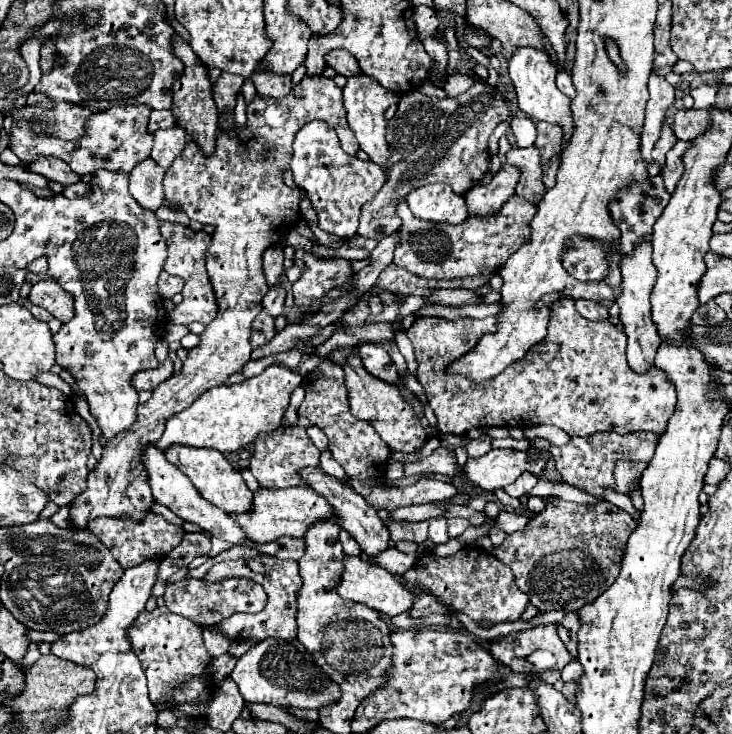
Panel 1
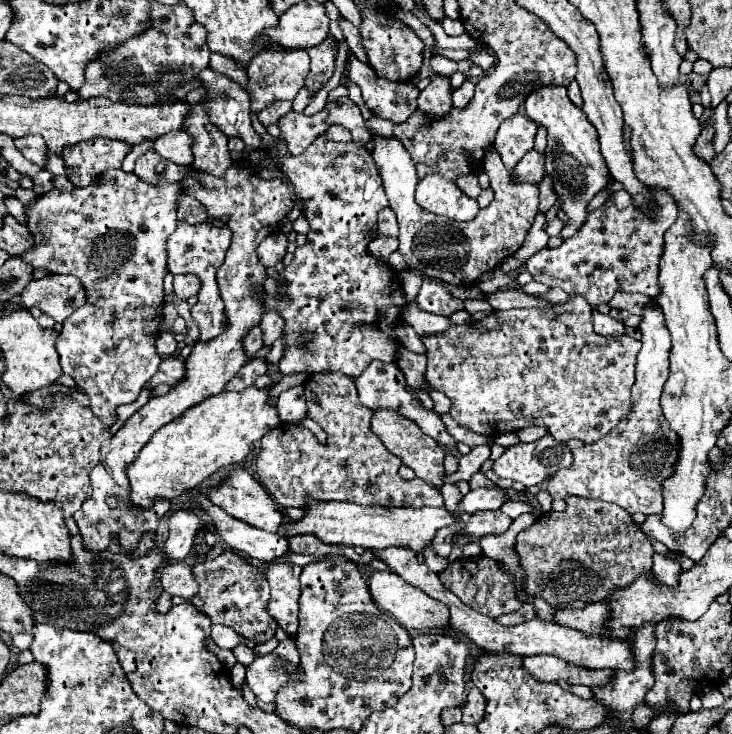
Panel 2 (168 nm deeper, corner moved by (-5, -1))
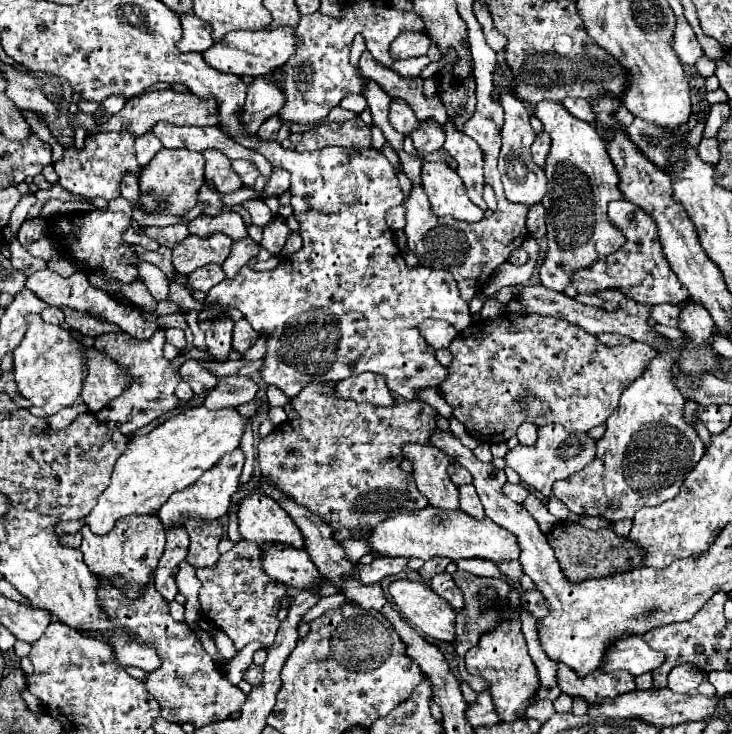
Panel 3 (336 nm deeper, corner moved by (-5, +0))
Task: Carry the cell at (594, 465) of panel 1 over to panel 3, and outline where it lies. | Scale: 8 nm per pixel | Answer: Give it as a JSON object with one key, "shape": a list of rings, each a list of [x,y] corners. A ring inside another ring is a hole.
{"shape":[[[659,351],[649,361],[643,375],[623,391],[619,409],[615,409],[615,413],[607,419],[607,431],[603,433],[595,447],[595,461],[591,461],[579,473],[573,473],[571,477],[557,481],[553,485],[553,495],[559,497],[569,507],[569,511],[603,517],[607,521],[617,521],[633,517],[635,511],[639,511],[641,507],[661,505],[663,501],[669,501],[679,493],[683,479],[703,457],[705,447],[695,429],[691,429],[681,417],[685,399],[675,385],[673,363],[675,363],[673,357],[665,351]]]}

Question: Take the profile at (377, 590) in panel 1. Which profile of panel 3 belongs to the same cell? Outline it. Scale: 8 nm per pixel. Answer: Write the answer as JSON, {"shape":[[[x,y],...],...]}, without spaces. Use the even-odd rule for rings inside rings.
{"shape":[[[395,579],[389,583],[389,595],[393,597],[393,605],[397,607],[399,615],[415,629],[419,629],[421,635],[441,639],[441,641],[453,641],[455,639],[455,611],[453,607],[441,599],[437,593],[433,593],[431,587],[415,585],[407,579]]]}

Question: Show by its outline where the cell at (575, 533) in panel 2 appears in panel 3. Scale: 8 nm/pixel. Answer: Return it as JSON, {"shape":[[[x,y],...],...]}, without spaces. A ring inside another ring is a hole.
{"shape":[[[561,521],[547,533],[547,541],[555,549],[555,557],[559,559],[565,579],[571,583],[581,583],[591,577],[601,579],[615,571],[633,571],[639,565],[643,565],[643,559],[645,559],[645,555],[643,555],[645,549],[639,547],[629,537],[619,537],[613,529],[613,523],[609,523],[603,529],[593,531],[579,523]]]}

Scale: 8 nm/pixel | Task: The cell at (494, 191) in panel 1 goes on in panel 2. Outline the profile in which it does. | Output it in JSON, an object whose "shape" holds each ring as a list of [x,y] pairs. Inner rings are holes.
{"shape":[[[531,150],[527,152],[521,162],[515,166],[515,172],[519,174],[519,182],[529,182],[529,184],[539,184],[545,176],[545,154]]]}

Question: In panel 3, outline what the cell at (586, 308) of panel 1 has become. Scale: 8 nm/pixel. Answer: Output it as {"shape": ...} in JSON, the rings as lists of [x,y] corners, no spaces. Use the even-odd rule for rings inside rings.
{"shape":[[[599,333],[597,339],[599,339],[601,343],[605,343],[605,345],[611,345],[611,347],[615,347],[615,345],[629,345],[629,343],[631,343],[629,337],[621,337],[621,335],[617,335],[617,333]]]}

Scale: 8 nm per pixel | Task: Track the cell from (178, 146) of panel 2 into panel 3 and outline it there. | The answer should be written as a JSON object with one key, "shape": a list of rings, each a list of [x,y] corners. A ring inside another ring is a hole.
{"shape":[[[161,121],[155,125],[153,133],[159,137],[163,147],[167,147],[167,149],[181,149],[181,147],[189,149],[189,151],[219,149],[229,159],[253,161],[265,177],[271,175],[271,163],[263,155],[231,141],[219,125],[215,125],[215,127],[175,127],[175,125]]]}

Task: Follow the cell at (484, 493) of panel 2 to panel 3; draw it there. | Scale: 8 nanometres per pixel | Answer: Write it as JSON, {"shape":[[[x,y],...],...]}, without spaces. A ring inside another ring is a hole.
{"shape":[[[505,483],[505,485],[503,485],[503,495],[507,495],[507,497],[509,497],[511,501],[515,501],[515,503],[523,503],[525,497],[529,495],[529,491],[527,491],[527,487],[523,487],[523,485]]]}

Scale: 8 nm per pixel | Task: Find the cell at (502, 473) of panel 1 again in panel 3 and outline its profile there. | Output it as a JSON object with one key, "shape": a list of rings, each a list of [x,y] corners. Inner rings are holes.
{"shape":[[[545,425],[539,429],[539,439],[535,445],[517,445],[515,449],[507,451],[505,463],[513,471],[519,473],[521,481],[529,487],[537,489],[541,495],[549,497],[551,487],[555,481],[573,475],[575,471],[583,469],[595,457],[595,441],[589,439],[585,433],[567,433],[561,425]]]}

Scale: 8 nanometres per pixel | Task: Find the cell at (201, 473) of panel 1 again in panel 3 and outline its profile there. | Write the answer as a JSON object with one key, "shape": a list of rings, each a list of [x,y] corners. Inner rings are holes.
{"shape":[[[249,491],[239,501],[237,509],[239,533],[243,539],[257,545],[285,543],[293,547],[303,547],[303,535],[293,523],[293,519],[281,509],[281,505],[265,497],[259,491]]]}

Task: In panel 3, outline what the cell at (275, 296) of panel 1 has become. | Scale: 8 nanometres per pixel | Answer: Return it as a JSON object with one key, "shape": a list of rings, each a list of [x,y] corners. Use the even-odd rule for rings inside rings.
{"shape":[[[261,335],[261,337],[257,339],[257,343],[243,355],[243,359],[249,359],[249,361],[263,359],[263,357],[265,357],[265,349],[267,349],[267,337]]]}

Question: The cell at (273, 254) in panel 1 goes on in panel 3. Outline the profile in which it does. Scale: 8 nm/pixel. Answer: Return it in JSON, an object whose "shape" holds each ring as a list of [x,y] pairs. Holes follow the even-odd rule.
{"shape":[[[275,217],[273,221],[269,221],[263,229],[263,239],[261,239],[261,247],[267,249],[271,255],[279,255],[281,249],[285,247],[285,241],[289,237],[289,227],[285,223],[283,217]]]}

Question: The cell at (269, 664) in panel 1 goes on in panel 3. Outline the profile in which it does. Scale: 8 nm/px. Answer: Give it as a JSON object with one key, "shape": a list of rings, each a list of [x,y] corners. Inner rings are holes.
{"shape":[[[251,665],[247,671],[245,671],[245,677],[243,677],[247,683],[251,683],[253,687],[261,685],[263,683],[263,667],[261,665]]]}

